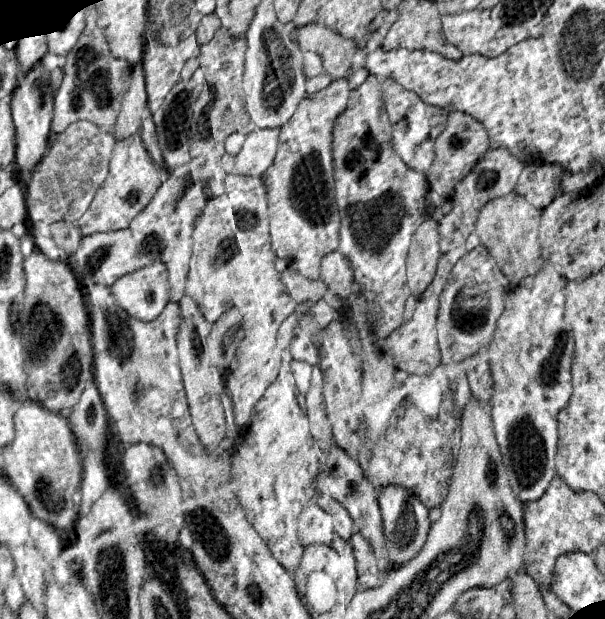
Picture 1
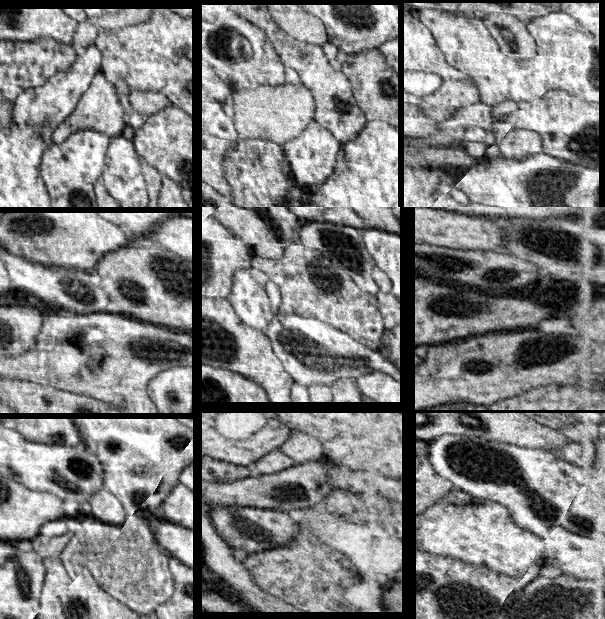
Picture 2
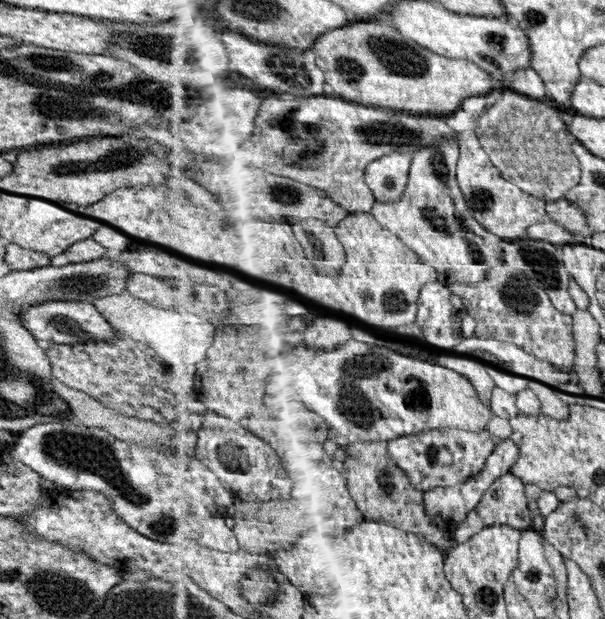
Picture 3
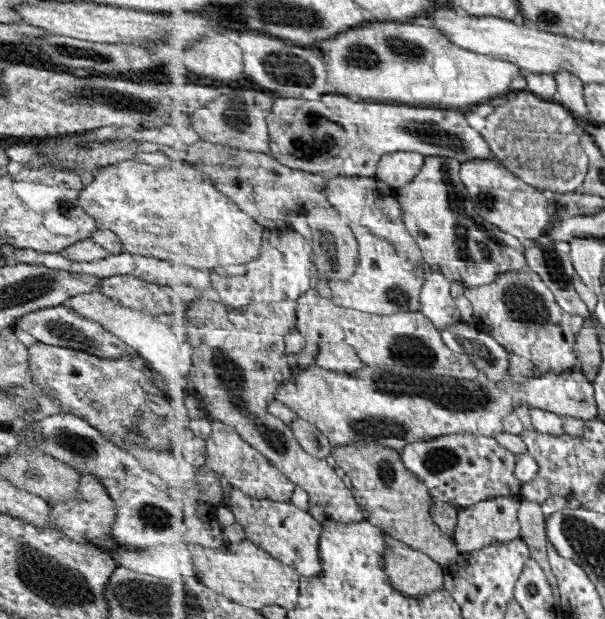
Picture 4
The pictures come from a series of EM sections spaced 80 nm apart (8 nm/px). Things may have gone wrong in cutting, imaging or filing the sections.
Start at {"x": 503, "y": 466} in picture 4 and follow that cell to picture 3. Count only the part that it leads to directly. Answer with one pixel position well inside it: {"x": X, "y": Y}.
{"x": 433, "y": 458}

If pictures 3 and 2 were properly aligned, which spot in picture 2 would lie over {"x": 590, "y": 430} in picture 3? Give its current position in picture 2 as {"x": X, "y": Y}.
{"x": 182, "y": 34}

